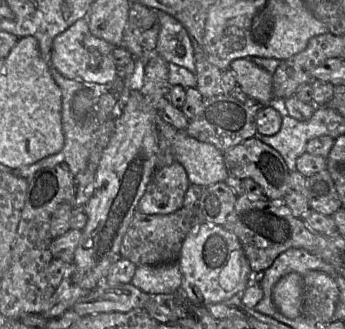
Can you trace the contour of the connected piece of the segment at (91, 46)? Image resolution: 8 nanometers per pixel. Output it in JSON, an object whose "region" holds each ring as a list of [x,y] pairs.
{"region":[[[83,18],[54,38],[51,60],[56,70],[64,77],[79,80],[87,84],[85,86],[104,88],[115,85],[118,79],[112,54],[113,49],[113,45],[91,34],[88,24]]]}

